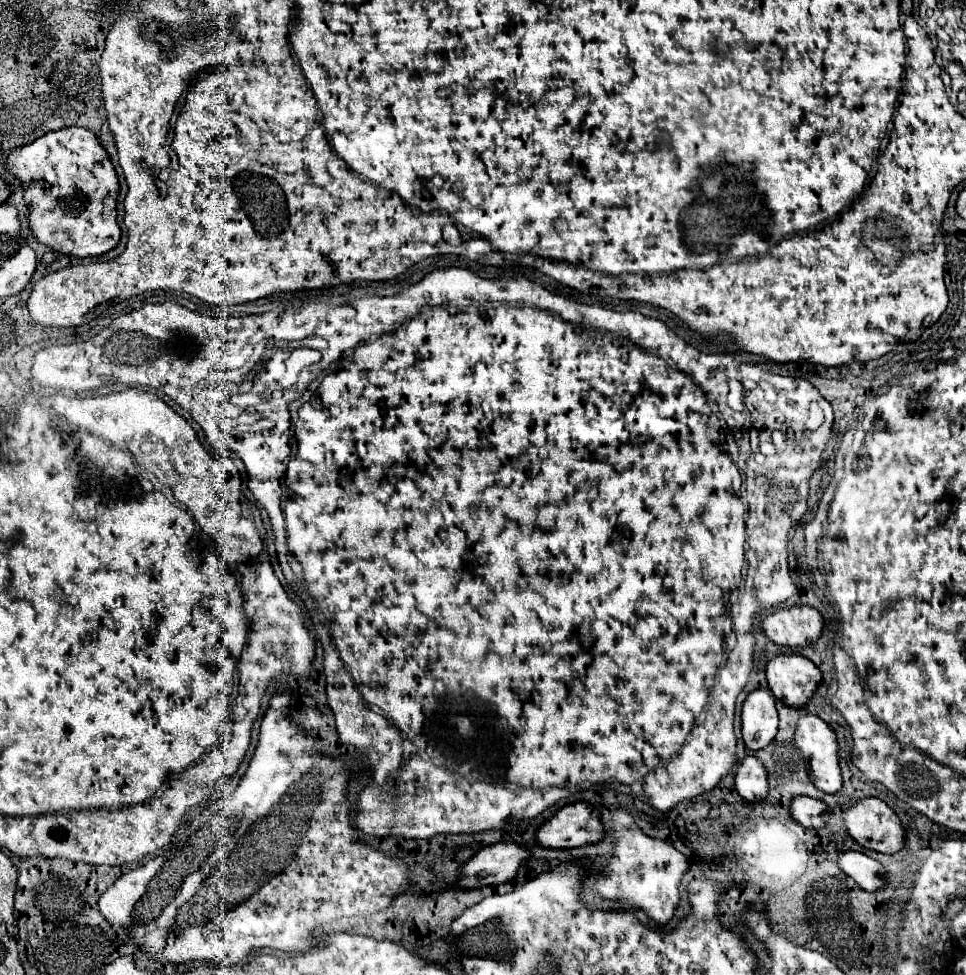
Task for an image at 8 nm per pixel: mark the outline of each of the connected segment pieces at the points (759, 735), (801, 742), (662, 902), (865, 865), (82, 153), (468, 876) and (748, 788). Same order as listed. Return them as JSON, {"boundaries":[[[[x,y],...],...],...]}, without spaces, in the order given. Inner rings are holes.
{"boundaries":[[[[761,688],[747,696],[741,712],[743,740],[747,748],[759,750],[765,748],[777,734],[777,708],[775,696]]],[[[801,716],[795,732],[795,744],[809,764],[811,782],[827,794],[839,792],[843,786],[843,776],[833,728],[819,716]]],[[[623,810],[613,812],[613,830],[615,830],[615,854],[605,866],[605,872],[595,876],[597,892],[603,898],[617,898],[619,902],[631,902],[659,924],[667,924],[677,908],[679,902],[677,890],[681,878],[689,870],[689,862],[671,844],[643,834],[643,830],[633,822],[633,818]]],[[[855,850],[839,852],[837,864],[847,876],[851,876],[867,892],[875,892],[885,886],[883,864],[879,864],[877,860],[861,854],[861,852],[855,852]]],[[[83,128],[47,132],[31,144],[13,148],[5,160],[5,168],[27,186],[23,200],[29,208],[29,230],[39,244],[75,258],[101,256],[117,246],[121,238],[115,212],[119,182],[95,134]],[[41,180],[51,188],[37,188]]],[[[497,842],[485,846],[471,858],[465,868],[459,886],[481,888],[497,886],[515,878],[517,870],[529,860],[529,850],[517,842]]],[[[745,756],[745,760],[739,762],[735,788],[747,802],[759,802],[767,796],[767,770],[759,758]]]]}

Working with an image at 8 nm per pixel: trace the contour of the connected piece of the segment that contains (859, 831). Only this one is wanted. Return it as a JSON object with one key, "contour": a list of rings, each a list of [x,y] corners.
{"contour":[[[865,798],[843,812],[845,828],[867,850],[893,854],[905,844],[901,818],[879,798]]]}

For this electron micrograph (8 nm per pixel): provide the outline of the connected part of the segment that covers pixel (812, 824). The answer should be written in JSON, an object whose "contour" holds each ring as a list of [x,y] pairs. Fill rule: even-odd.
{"contour":[[[799,796],[791,800],[791,816],[805,828],[821,828],[827,824],[827,804],[815,798]]]}

